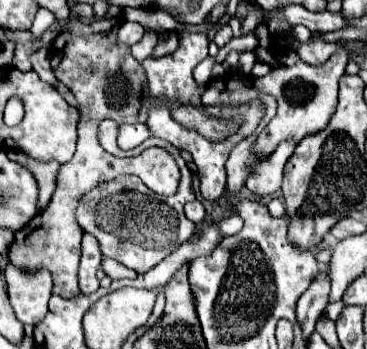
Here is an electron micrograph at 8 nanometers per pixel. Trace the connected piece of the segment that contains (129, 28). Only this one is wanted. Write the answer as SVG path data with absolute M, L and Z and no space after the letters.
M122 22L120 28L118 28L118 42L132 46L144 36L144 32L146 32L144 26L138 24L138 22Z

